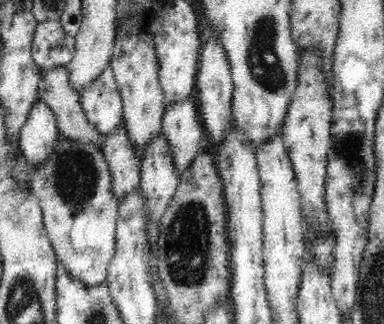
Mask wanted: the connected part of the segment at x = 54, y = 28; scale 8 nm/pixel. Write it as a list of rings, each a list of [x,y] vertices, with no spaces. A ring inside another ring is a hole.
[[[60,20],[38,23],[31,44],[41,75],[54,66],[66,67],[75,54],[75,37],[66,34]]]

